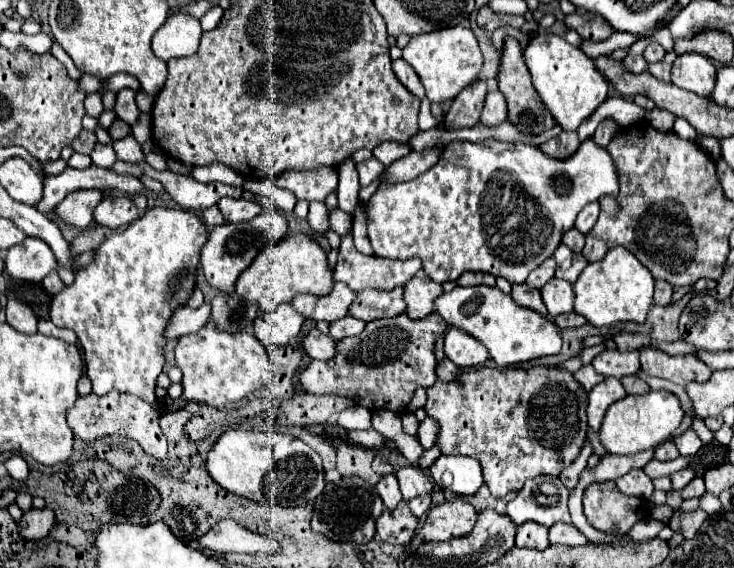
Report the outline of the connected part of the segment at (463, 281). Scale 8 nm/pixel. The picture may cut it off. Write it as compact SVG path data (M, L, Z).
M466 271L466 273L462 273L462 275L456 279L456 283L462 285L462 287L468 287L468 285L482 285L482 283L486 283L486 275L484 275L484 273Z

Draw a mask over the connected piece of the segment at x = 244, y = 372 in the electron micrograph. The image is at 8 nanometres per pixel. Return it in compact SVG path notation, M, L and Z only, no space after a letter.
M212 319L196 333L188 333L176 343L176 367L182 371L182 399L214 409L224 409L230 403L246 399L250 393L266 387L272 379L274 365L268 357L266 345L252 329L228 333L216 327Z

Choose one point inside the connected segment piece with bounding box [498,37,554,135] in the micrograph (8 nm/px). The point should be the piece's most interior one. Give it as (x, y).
(525, 110)

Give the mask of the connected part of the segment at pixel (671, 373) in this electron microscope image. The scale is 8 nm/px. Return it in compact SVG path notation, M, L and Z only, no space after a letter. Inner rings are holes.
M656 347L640 349L640 365L642 371L652 377L668 379L680 387L686 387L692 381L708 381L712 369L706 367L698 357L692 355L668 355Z

